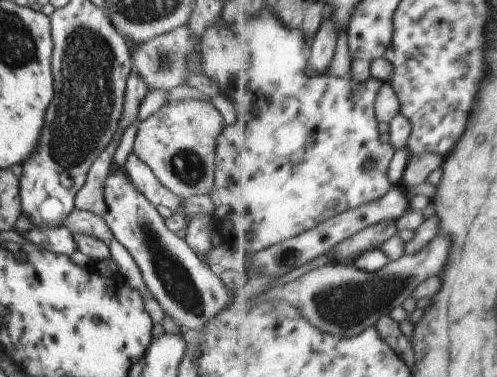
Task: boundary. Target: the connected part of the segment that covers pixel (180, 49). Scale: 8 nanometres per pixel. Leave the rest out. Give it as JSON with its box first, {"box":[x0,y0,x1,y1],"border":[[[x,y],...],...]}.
{"box":[127,24,220,100],"border":[[[186,24],[174,28],[166,34],[154,36],[140,46],[134,46],[134,44],[127,42],[132,61],[131,70],[136,70],[140,74],[147,90],[168,90],[176,86],[186,86],[186,88],[197,88],[209,97],[218,100],[220,93],[218,84],[214,80],[210,80],[203,72],[190,72],[188,70],[188,56],[196,50],[198,41],[198,36]]]}

